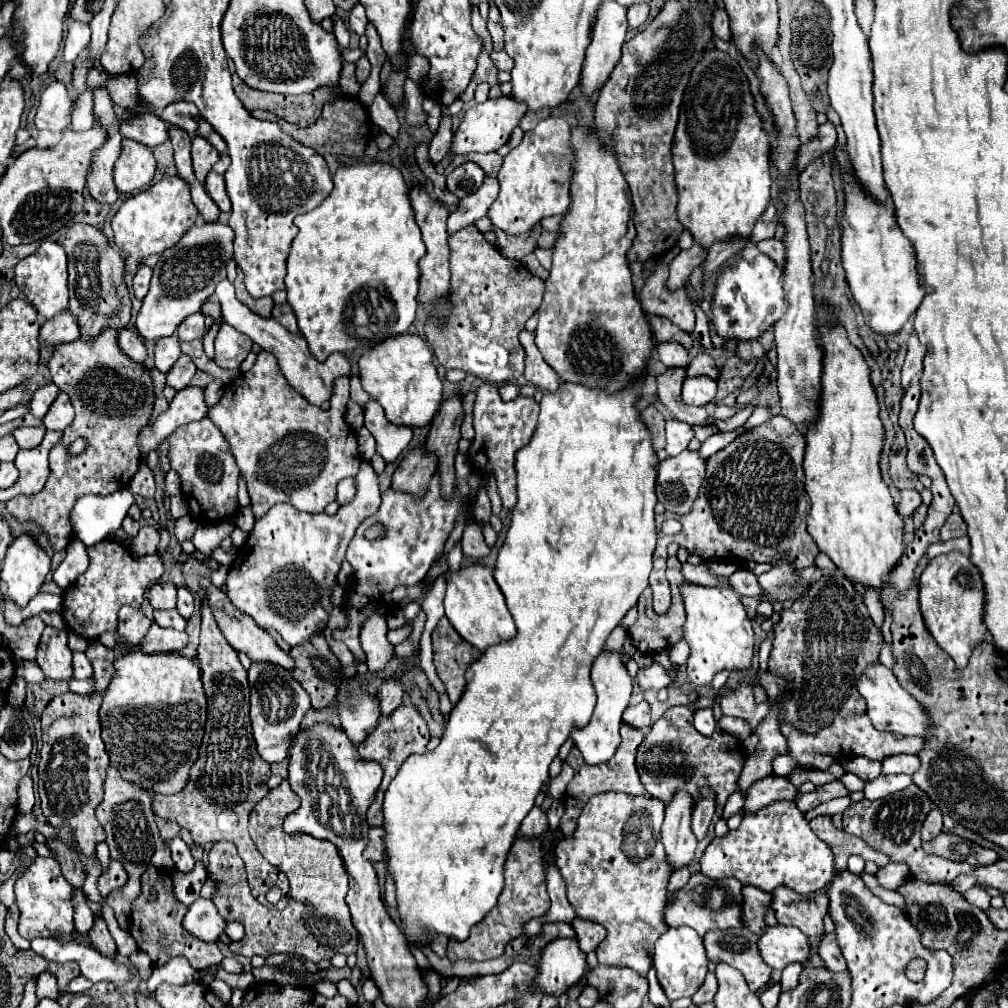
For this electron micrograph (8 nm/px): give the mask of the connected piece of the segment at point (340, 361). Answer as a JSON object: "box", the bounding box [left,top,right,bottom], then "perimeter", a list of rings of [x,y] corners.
{"box":[215,280,349,406],"perimeter":[[[229,280],[219,282],[217,290],[215,290],[215,298],[221,304],[223,310],[223,322],[231,324],[235,330],[247,334],[255,344],[259,344],[263,350],[275,354],[279,368],[283,372],[283,376],[287,378],[287,382],[299,392],[303,394],[311,404],[321,406],[325,400],[331,398],[331,390],[333,390],[333,380],[337,376],[347,376],[349,374],[349,360],[343,354],[331,354],[331,358],[327,358],[325,362],[319,362],[307,348],[307,342],[301,334],[291,334],[287,332],[279,322],[275,322],[275,318],[263,318],[259,314],[255,314],[251,308],[243,306],[243,302],[237,300],[235,296],[235,288]]]}

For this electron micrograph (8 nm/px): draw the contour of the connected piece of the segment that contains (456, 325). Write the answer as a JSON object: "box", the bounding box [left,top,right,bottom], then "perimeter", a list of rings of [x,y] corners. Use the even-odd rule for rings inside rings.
{"box":[425,224,545,384],"perimeter":[[[475,224],[465,226],[463,230],[451,234],[449,238],[451,248],[451,302],[453,312],[449,316],[449,324],[443,332],[435,328],[435,322],[429,320],[425,324],[425,334],[429,344],[433,346],[433,352],[441,366],[449,368],[461,368],[467,374],[473,374],[485,382],[491,384],[505,384],[505,382],[519,382],[523,376],[523,346],[519,342],[519,332],[525,328],[525,322],[537,312],[541,298],[545,294],[545,282],[531,274],[523,262],[509,260],[503,254],[499,254],[499,248],[489,244],[485,236],[475,228]]]}

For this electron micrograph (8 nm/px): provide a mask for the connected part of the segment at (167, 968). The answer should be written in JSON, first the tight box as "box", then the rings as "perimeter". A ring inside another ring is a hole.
{"box":[147,956,199,993],"perimeter":[[[177,956],[177,958],[171,958],[165,966],[153,968],[151,978],[147,980],[147,990],[150,993],[154,993],[161,982],[185,984],[185,982],[193,982],[197,978],[199,978],[199,972],[195,968],[191,968],[187,958]]]}

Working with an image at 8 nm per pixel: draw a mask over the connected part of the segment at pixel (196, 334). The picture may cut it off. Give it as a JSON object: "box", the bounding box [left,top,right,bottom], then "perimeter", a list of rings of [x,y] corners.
{"box":[177,312,205,342],"perimeter":[[[201,312],[185,318],[177,328],[179,340],[185,340],[185,342],[191,342],[195,338],[203,338],[203,334],[205,334],[205,318]]]}

